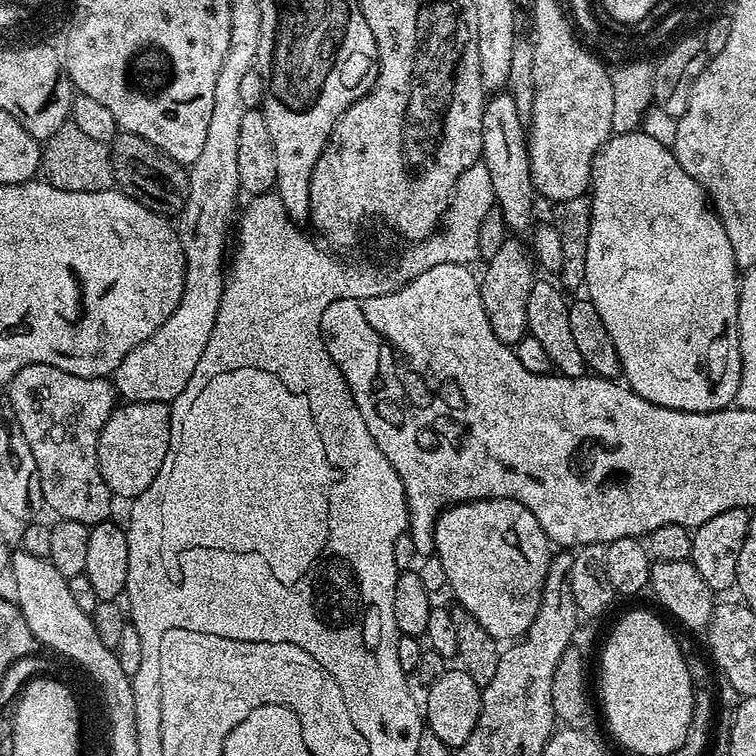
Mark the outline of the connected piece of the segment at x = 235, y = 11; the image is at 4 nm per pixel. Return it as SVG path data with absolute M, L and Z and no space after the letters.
M233 3L230 10L230 46L226 46L226 58L222 58L222 70L218 70L218 82L214 82L214 110L210 110L210 126L206 130L206 142L202 142L202 151L198 158L187 169L188 195L182 211L179 213L178 231L180 245L184 251L184 293L170 318L146 342L134 346L126 358L116 367L114 387L121 397L128 402L160 402L168 404L186 390L186 382L190 382L190 374L194 374L194 366L198 366L198 358L202 358L202 350L206 350L206 342L210 342L210 334L214 330L214 322L218 318L218 306L224 293L226 279L226 256L224 260L224 243L228 240L228 218L232 207L236 204L236 195L241 195L238 178L238 133L242 114L246 111L241 97L242 74L249 72L257 63L260 54L260 31L262 30L262 14L259 3L240 5Z

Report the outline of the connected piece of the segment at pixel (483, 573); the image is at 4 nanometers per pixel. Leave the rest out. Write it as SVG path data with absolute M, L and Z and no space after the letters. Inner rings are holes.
M465 500L445 508L440 513L440 517L436 519L434 556L435 559L440 559L440 568L444 571L444 576L448 579L448 584L452 587L453 594L460 599L457 600L459 607L465 608L482 626L482 630L486 630L486 634L490 634L497 641L506 639L509 642L515 642L521 639L534 622L534 618L540 609L540 597L544 595L544 583L546 582L546 574L550 563L550 551L548 552L548 548L550 549L550 541L548 535L542 530L538 518L534 518L534 514L530 514L530 510L525 504L519 504L516 500Z

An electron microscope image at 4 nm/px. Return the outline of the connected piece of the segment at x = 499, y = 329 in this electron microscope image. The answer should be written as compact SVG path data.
M523 239L505 240L502 250L498 250L498 254L494 254L494 258L490 258L483 265L485 267L484 276L482 272L480 280L482 302L486 306L490 324L494 326L494 334L498 334L498 338L503 344L513 346L528 332L526 302L534 283L534 275L532 276L534 260L530 255L529 245L525 241L523 244L520 240Z

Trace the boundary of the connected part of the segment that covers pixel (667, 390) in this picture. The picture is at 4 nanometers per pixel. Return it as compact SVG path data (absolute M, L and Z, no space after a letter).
M643 130L622 132L609 136L608 140L596 152L592 160L592 183L590 185L592 201L592 225L590 242L586 242L586 270L583 287L588 288L587 299L602 314L610 338L614 338L614 350L618 350L620 371L632 391L658 406L666 406L683 412L716 412L729 407L735 401L740 385L740 289L742 280L736 277L738 265L730 238L716 209L710 203L710 197L703 186L692 178L676 160L671 147L663 145L647 136Z

